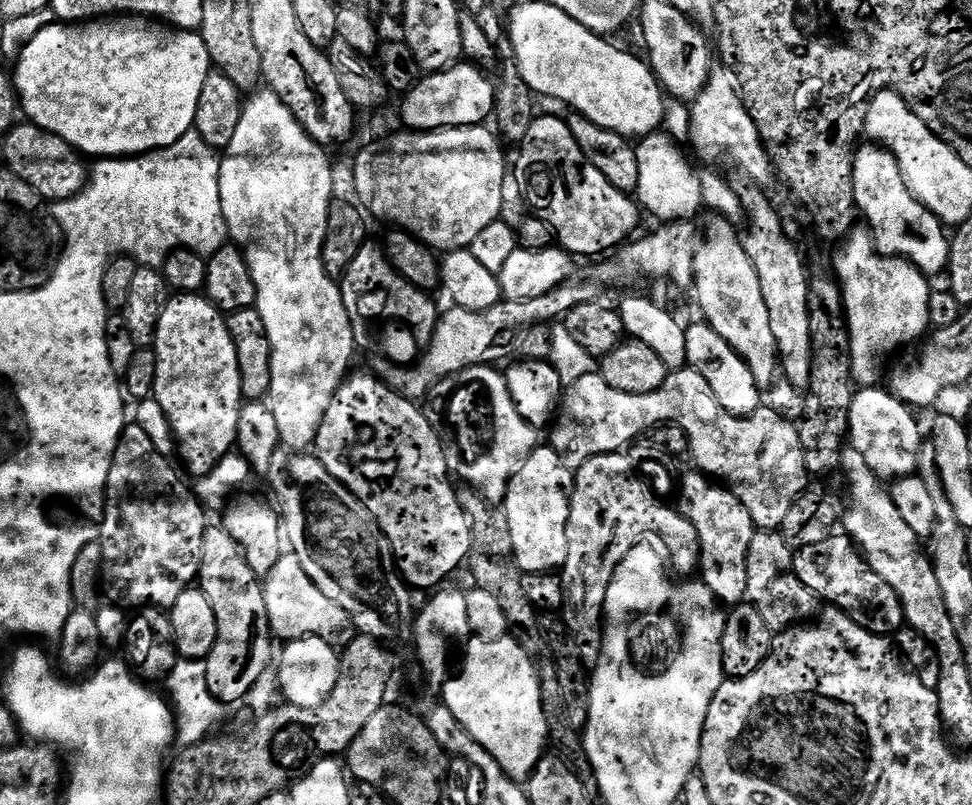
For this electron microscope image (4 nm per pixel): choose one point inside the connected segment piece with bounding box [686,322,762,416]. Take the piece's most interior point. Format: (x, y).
(708, 354)

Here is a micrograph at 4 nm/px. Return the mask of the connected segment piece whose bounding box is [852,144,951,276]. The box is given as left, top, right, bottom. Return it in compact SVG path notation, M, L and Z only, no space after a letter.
M876 144L865 145L861 145L853 155L852 181L855 207L869 221L866 222L876 249L883 256L911 261L925 275L941 275L947 269L951 248L945 225L914 198L892 152Z

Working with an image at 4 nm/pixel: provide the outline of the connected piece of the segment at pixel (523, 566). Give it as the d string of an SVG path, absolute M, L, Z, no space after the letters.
M537 446L512 475L502 501L502 524L521 573L563 569L568 557L566 526L570 518L573 483L573 469L567 468L550 446Z

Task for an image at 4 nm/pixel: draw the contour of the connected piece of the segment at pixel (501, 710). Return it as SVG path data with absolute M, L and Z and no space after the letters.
M511 635L497 640L472 638L468 642L464 669L444 681L442 702L511 780L527 781L550 744L536 664Z

